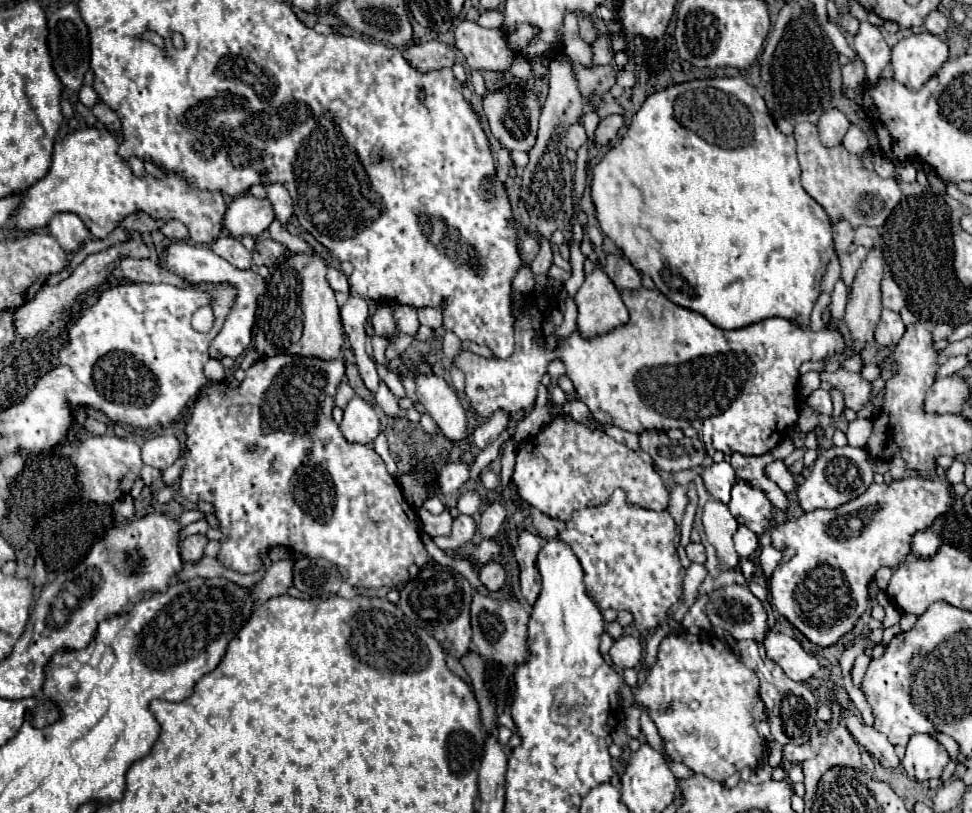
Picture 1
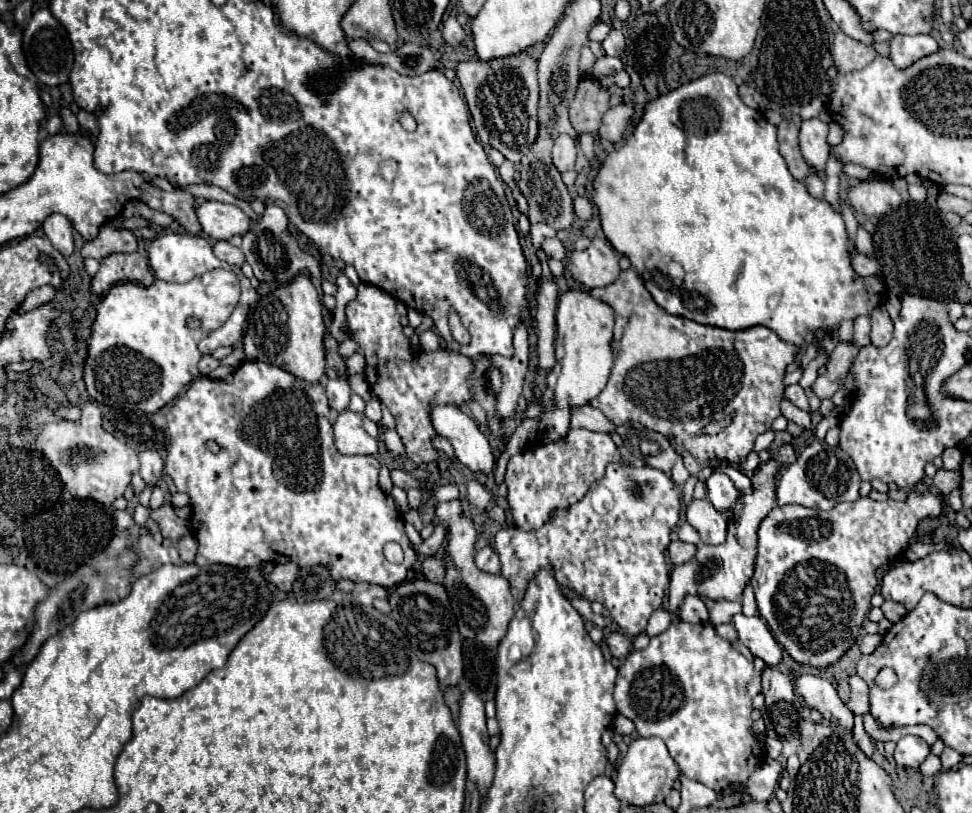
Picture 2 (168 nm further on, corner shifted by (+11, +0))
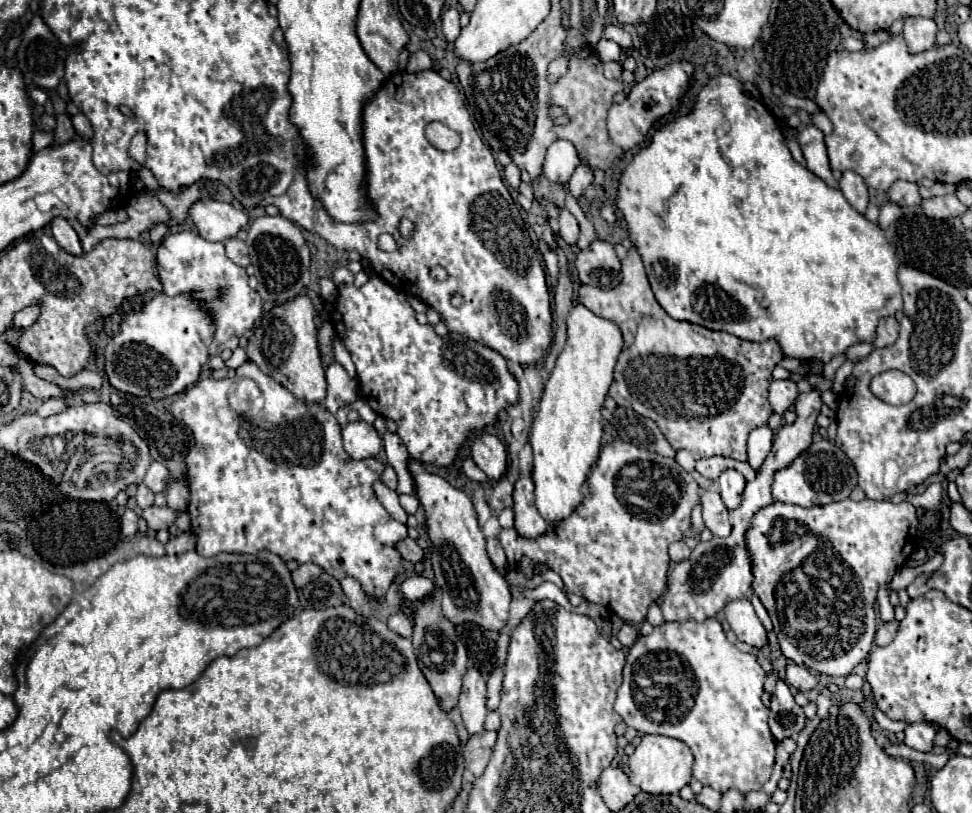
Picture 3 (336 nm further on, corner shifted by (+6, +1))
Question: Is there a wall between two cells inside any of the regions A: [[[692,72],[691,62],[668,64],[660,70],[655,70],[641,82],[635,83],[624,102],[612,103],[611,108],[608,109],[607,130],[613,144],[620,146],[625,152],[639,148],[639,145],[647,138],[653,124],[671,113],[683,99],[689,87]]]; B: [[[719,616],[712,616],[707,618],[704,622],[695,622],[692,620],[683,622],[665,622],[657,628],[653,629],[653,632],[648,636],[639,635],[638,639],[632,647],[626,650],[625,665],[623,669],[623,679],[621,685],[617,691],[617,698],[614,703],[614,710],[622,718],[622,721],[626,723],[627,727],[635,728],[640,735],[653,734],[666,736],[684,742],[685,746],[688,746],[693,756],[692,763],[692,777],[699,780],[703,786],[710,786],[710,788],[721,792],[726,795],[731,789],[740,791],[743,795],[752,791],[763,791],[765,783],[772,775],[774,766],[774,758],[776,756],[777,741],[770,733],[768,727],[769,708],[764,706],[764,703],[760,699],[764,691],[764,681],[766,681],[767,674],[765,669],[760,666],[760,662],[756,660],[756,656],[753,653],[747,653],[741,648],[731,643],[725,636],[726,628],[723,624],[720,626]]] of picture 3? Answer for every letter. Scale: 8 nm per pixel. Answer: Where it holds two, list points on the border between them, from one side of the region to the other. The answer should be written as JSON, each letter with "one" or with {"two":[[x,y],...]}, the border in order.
{"A":"one","B":"one"}

